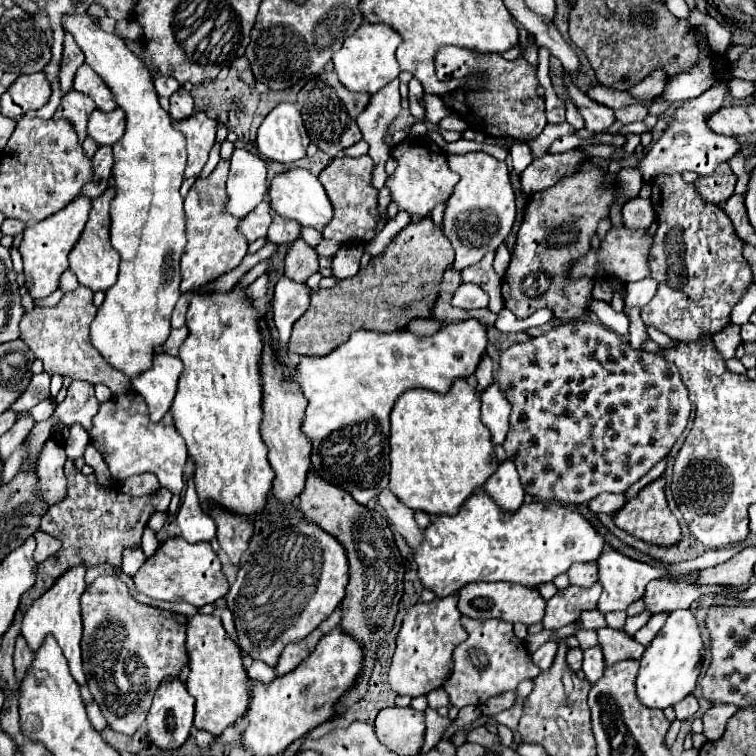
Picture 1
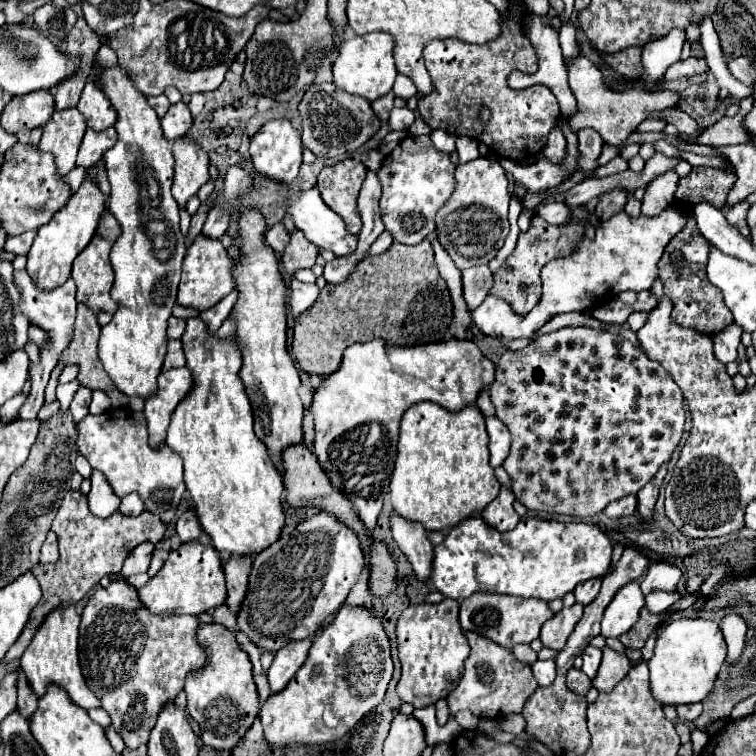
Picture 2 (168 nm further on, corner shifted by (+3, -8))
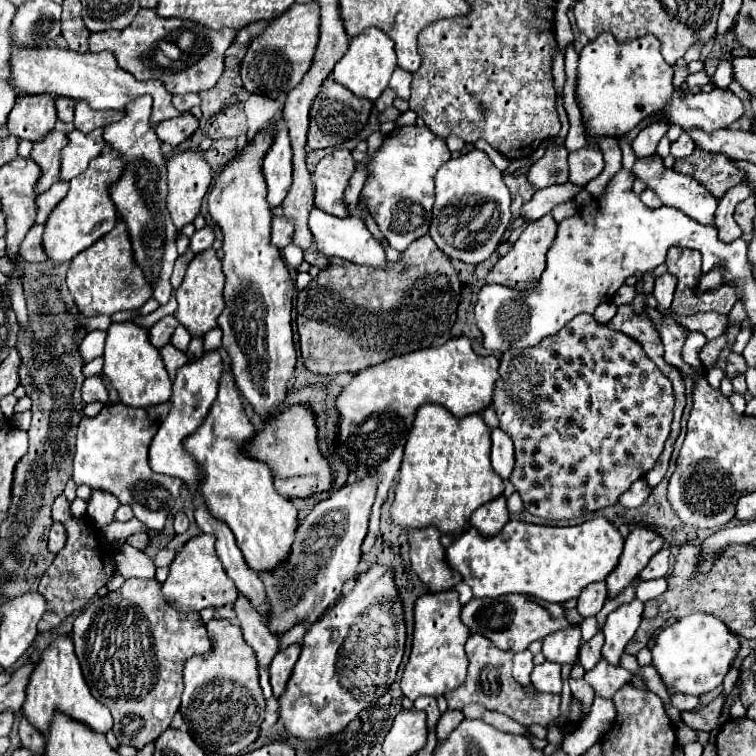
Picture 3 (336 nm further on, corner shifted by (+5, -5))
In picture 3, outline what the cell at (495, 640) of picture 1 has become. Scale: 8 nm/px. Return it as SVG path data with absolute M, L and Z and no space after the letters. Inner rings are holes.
M473 633L467 643L465 643L465 651L469 657L469 669L467 669L467 679L465 683L447 693L447 701L451 709L463 709L469 703L479 703L491 711L499 711L505 713L507 717L519 721L521 725L531 725L531 723L539 723L539 725L547 725L549 721L555 721L559 717L559 705L561 705L561 697L559 695L551 695L551 693L539 693L533 691L529 687L523 687L519 681L513 679L511 675L511 665L513 665L513 653L511 651L501 651L497 649L487 637Z

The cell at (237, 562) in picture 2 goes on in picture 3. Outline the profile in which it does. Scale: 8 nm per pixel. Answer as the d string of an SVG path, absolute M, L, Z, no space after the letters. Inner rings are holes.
M245 595L237 597L233 609L237 613L237 623L243 631L243 637L249 643L249 647L253 647L259 665L267 667L279 651L277 649L277 637L269 633L261 615L255 611L255 607L251 607L251 601Z

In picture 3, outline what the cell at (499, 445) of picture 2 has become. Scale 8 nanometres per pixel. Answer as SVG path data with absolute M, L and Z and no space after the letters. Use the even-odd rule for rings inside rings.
M491 429L491 465L495 469L495 473L499 473L503 479L509 479L515 459L513 459L513 443L511 439L499 429Z

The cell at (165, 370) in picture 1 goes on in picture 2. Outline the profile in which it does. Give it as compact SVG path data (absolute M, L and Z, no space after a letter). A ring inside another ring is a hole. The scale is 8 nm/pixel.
M175 368L161 372L157 396L145 400L145 418L149 426L149 446L161 448L165 444L167 426L177 404L191 392L193 374L189 368Z

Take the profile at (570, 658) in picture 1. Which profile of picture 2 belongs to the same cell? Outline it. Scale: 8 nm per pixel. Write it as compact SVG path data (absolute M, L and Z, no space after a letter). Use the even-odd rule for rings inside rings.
M571 668L569 674L567 674L567 686L569 686L569 690L573 690L575 694L585 696L585 694L589 692L589 688L591 688L591 680L589 680L589 676L585 676L581 670Z

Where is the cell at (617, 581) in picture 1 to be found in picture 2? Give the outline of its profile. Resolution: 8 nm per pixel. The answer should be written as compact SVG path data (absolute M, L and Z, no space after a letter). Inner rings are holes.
M631 582L629 586L623 586L603 614L601 636L619 638L621 634L629 632L639 620L639 610L643 608L643 604L645 604L645 596L639 590L639 582Z

